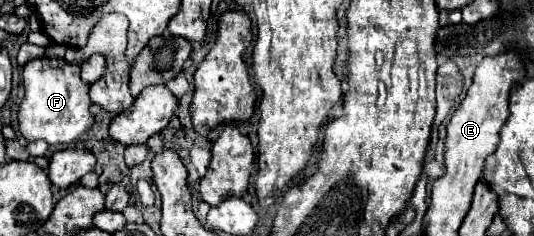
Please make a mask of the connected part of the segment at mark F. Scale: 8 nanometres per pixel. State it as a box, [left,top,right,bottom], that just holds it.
[19,56,95,146]

